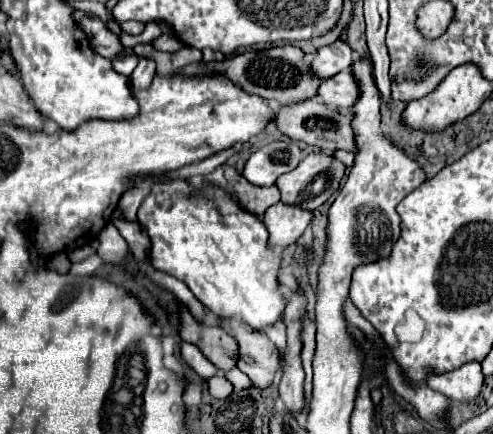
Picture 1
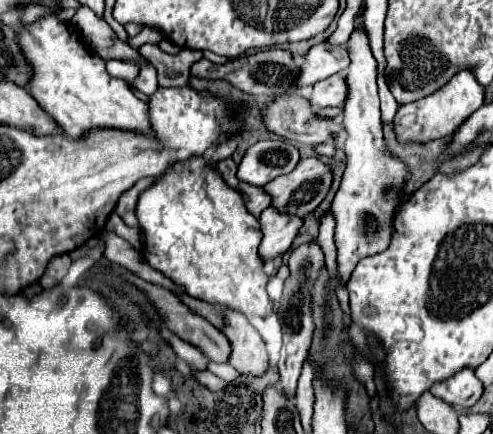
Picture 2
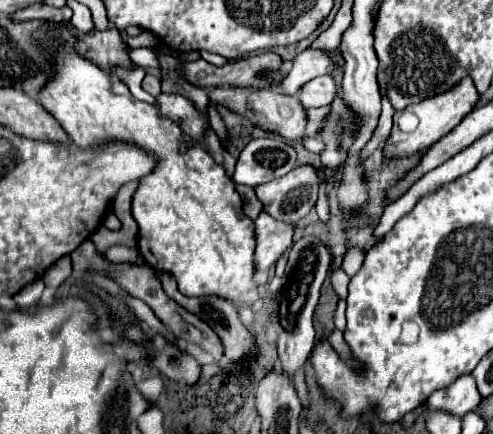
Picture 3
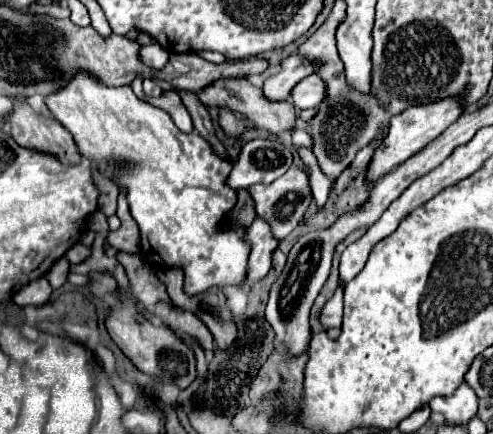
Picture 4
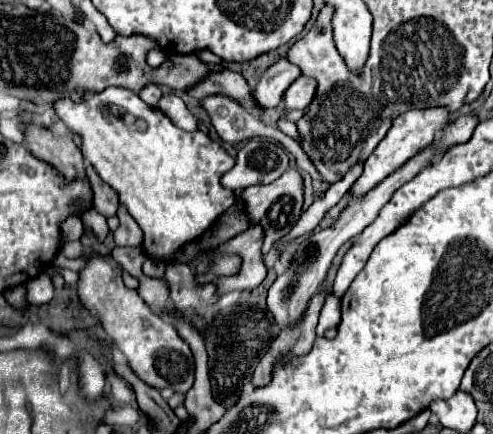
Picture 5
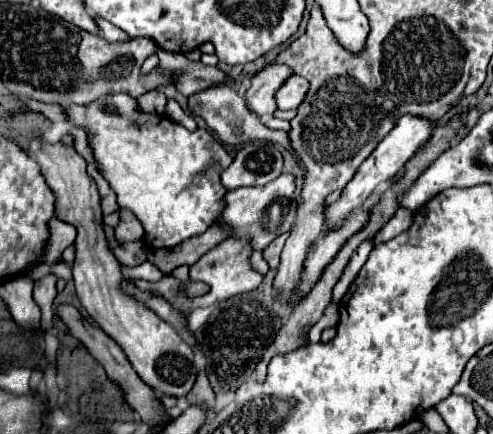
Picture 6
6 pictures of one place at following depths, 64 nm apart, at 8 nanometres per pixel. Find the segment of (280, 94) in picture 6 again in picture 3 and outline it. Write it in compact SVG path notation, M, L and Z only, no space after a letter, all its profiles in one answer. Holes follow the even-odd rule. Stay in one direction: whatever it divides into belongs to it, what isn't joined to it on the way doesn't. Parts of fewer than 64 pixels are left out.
M318 76L306 82L298 92L298 100L304 108L328 106L332 102L332 96L336 96L336 82L332 76Z

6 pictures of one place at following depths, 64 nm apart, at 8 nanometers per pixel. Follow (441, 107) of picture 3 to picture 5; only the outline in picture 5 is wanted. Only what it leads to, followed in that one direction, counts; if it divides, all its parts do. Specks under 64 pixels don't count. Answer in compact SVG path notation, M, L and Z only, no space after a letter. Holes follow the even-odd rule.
M430 108L430 110L408 110L408 112L400 114L392 122L392 128L388 130L388 136L384 136L384 140L378 144L378 148L372 152L372 156L368 156L368 160L364 162L364 170L362 170L360 178L348 190L350 198L358 200L358 198L366 196L368 190L378 186L386 176L396 172L404 162L408 162L418 152L422 152L428 144L434 142L436 134L444 128L446 122L448 122L448 112L444 112L444 108L438 108L438 110L436 108Z

